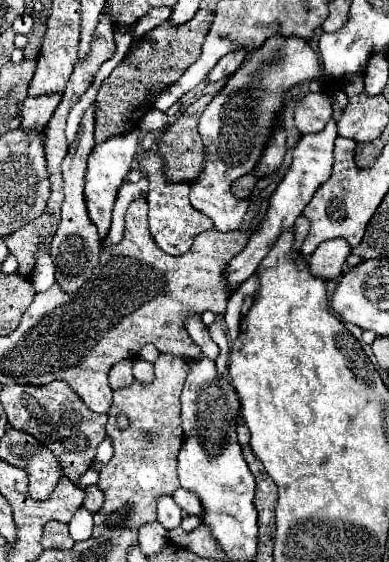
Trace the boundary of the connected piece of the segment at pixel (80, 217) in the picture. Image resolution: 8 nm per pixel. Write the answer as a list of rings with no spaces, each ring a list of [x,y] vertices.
[[[94,105],[88,107],[80,121],[80,131],[76,135],[76,141],[68,147],[68,155],[62,161],[62,175],[64,175],[64,205],[62,205],[62,219],[58,225],[58,231],[50,243],[50,255],[54,257],[56,265],[56,283],[64,291],[78,291],[92,269],[98,265],[100,255],[100,237],[94,229],[90,217],[86,217],[86,201],[82,197],[82,185],[84,185],[84,173],[86,173],[86,161],[88,155],[94,149]]]

